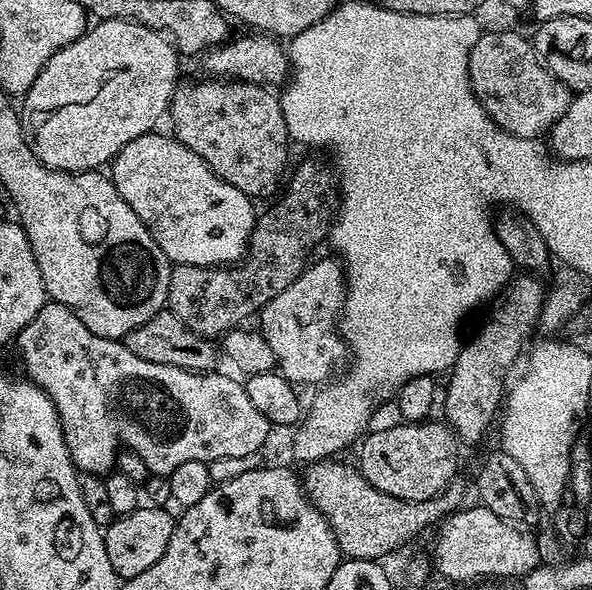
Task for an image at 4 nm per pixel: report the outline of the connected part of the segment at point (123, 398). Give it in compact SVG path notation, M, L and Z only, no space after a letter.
M48 300L43 304L39 314L20 331L17 338L18 345L19 353L23 356L23 365L27 368L26 376L34 385L45 390L49 395L49 399L55 405L55 410L65 435L67 450L71 456L71 461L80 474L110 474L116 468L117 454L121 449L119 441L124 441L125 444L123 445L128 450L135 452L147 465L148 470L155 475L169 475L174 469L181 467L181 463L189 463L189 459L211 462L213 460L225 459L229 456L253 456L260 452L261 449L259 448L267 441L269 423L265 419L265 415L261 415L261 411L257 411L257 407L253 407L246 388L240 382L238 385L233 378L226 377L225 374L219 373L220 371L182 369L181 367L166 365L165 363L151 363L149 359L141 359L141 355L133 355L133 351L129 351L129 347L122 340L93 335L93 331L89 331L89 327L85 327L85 323L81 323L81 319L77 319L77 315L72 309L64 305L58 305L56 301Z

